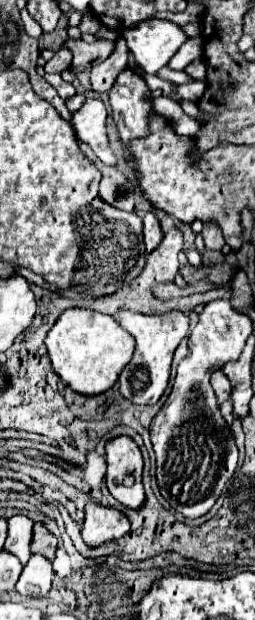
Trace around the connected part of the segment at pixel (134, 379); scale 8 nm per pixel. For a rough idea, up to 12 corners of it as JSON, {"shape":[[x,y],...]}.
{"shape":[[181,311],[115,319],[137,341],[119,391],[153,405],[169,385],[171,359],[189,333]]}

